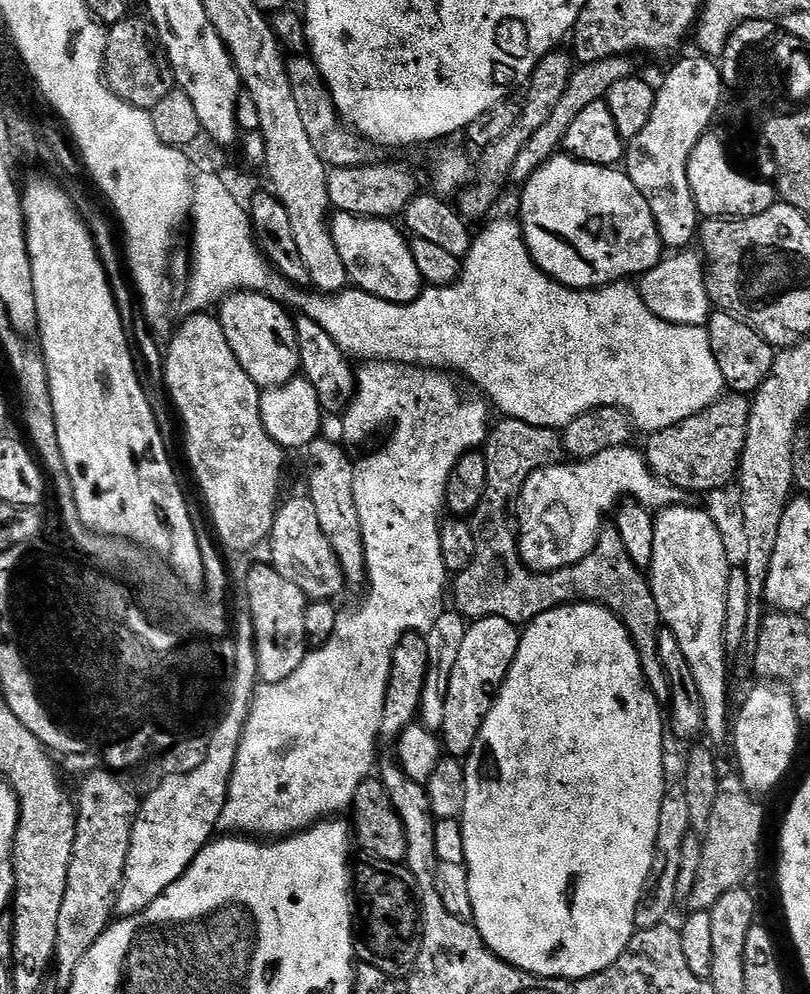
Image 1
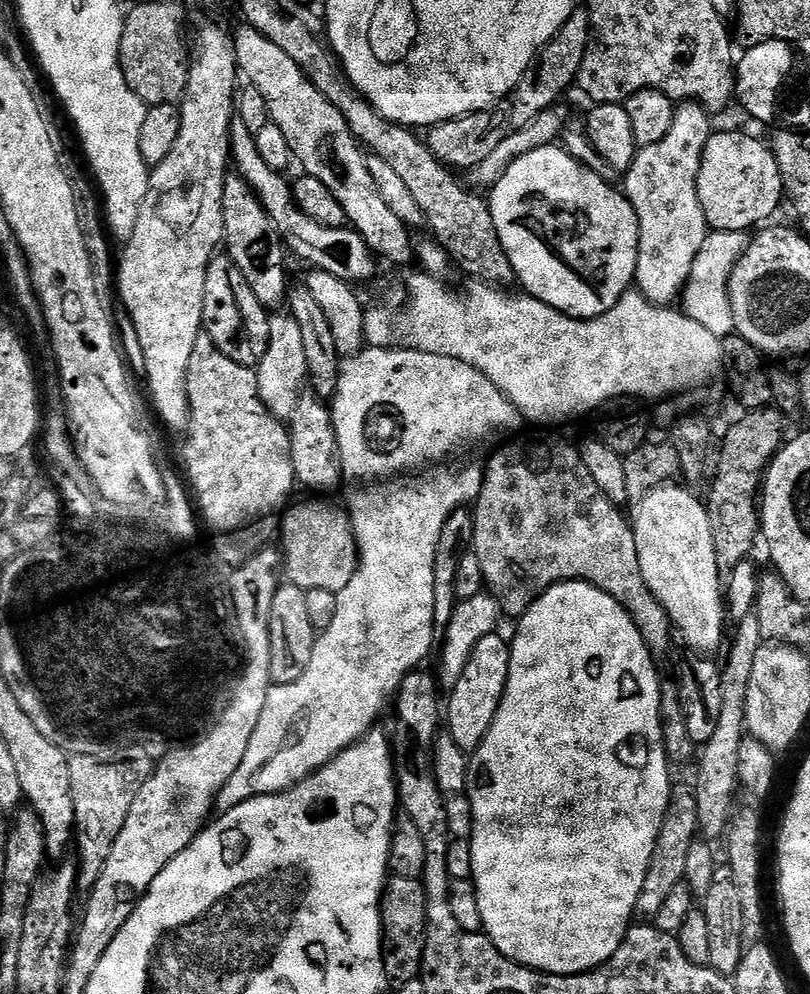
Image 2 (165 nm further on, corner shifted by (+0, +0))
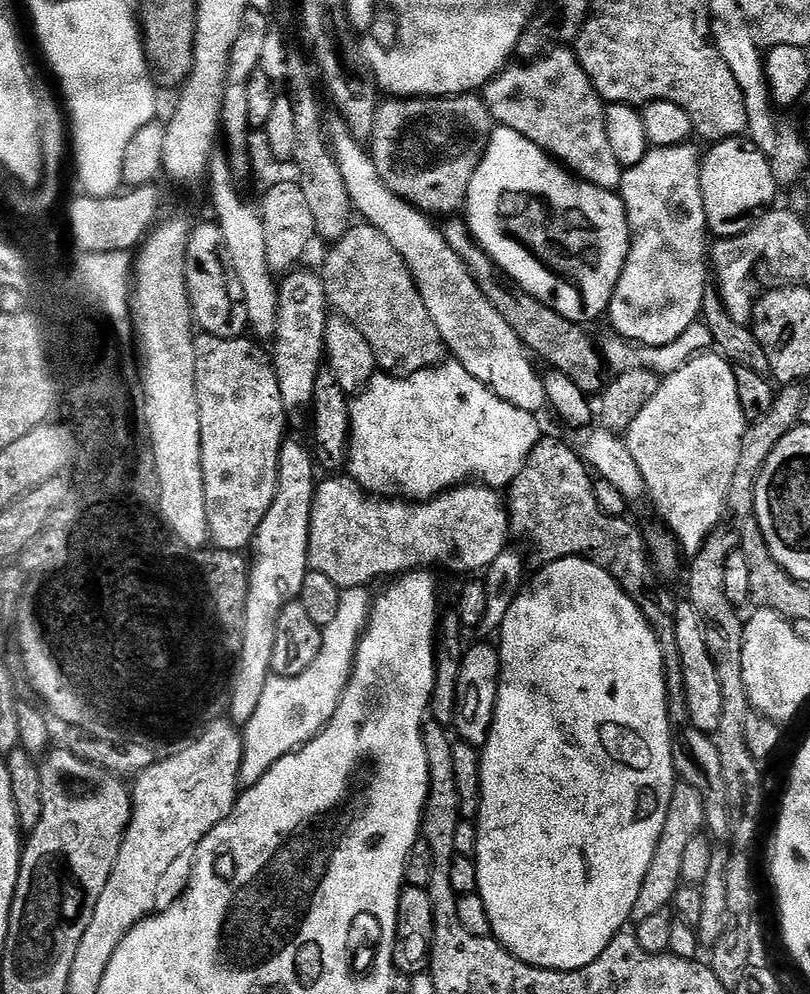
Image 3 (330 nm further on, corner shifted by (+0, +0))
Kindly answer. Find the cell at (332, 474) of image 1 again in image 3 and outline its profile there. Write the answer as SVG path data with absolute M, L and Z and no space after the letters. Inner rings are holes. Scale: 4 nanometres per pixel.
M289 271L279 281L280 305L274 337L276 353L273 351L270 356L278 378L278 390L282 390L282 402L292 414L299 408L311 409L314 386L318 382L320 369L326 364L324 339L330 319L330 305L323 279L317 273L315 276L312 272L300 271Z

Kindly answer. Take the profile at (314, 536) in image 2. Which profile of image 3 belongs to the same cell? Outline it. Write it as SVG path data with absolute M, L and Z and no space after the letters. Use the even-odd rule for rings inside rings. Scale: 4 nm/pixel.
M336 474L331 478L324 478L317 483L316 497L312 503L312 513L310 514L310 538L308 539L308 567L313 572L322 574L325 578L330 578L342 590L364 590L369 586L371 580L376 580L379 576L396 578L401 574L407 574L413 570L437 570L445 564L452 572L480 572L483 573L509 547L508 536L510 537L510 525L508 523L508 505L505 497L497 489L487 487L479 482L469 482L461 487L453 488L451 492L446 492L442 496L437 496L435 500L427 502L408 503L400 498L377 498L369 494L360 487L357 480L353 480L347 474Z

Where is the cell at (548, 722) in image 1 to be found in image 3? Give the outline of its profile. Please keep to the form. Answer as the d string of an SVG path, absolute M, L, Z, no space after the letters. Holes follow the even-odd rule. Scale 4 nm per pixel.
M572 557L566 560L556 560L555 563L547 565L544 581L537 588L529 587L521 591L516 601L510 606L506 618L502 622L498 633L498 651L500 653L500 689L496 699L496 713L494 722L490 730L490 738L485 742L480 752L480 810L478 819L475 821L476 833L478 834L478 850L475 854L476 873L478 874L478 886L476 891L486 902L486 914L490 914L490 926L492 927L492 936L498 941L499 947L508 951L509 954L517 956L523 964L529 964L535 968L549 968L552 972L577 972L590 962L594 962L610 946L610 942L627 925L631 918L631 911L634 908L634 902L638 902L638 892L642 888L642 882L645 881L646 872L653 861L655 847L658 846L659 839L662 838L662 830L666 824L666 814L670 810L670 798L672 791L676 789L678 777L676 777L676 768L672 765L672 735L674 729L671 720L668 719L668 684L664 680L664 659L662 650L658 646L658 638L654 630L646 622L646 618L640 612L640 607L623 592L598 566L594 566L589 560L581 560L579 557Z

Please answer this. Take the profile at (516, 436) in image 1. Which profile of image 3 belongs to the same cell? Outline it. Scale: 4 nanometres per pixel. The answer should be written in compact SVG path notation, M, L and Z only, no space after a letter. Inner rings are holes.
M541 439L540 445L530 454L526 466L514 478L514 482L507 489L506 503L508 505L508 523L511 531L520 536L525 536L532 543L536 556L544 566L555 563L556 560L566 560L579 557L581 560L589 560L594 566L606 570L614 582L628 595L634 603L640 607L640 612L646 618L646 622L654 630L658 638L658 646L662 650L664 659L664 680L668 684L668 719L671 720L673 729L685 728L684 740L688 743L688 756L692 759L692 777L687 777L686 783L694 790L700 792L702 806L704 807L704 823L707 831L712 831L718 839L727 841L730 836L730 814L726 802L726 786L722 782L722 761L718 759L716 741L707 732L697 732L688 723L688 703L686 702L686 686L684 685L684 671L678 654L678 634L676 633L677 601L672 601L672 596L656 584L657 569L650 555L649 545L644 544L644 536L631 524L628 518L616 519L606 515L602 506L595 497L595 483L593 473L584 463L579 451L567 448L556 440Z

